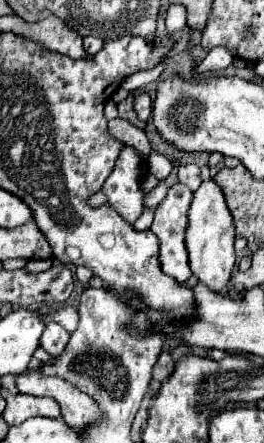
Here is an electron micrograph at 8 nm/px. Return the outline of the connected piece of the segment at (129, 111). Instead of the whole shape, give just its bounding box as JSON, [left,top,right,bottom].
[118,93,146,129]

